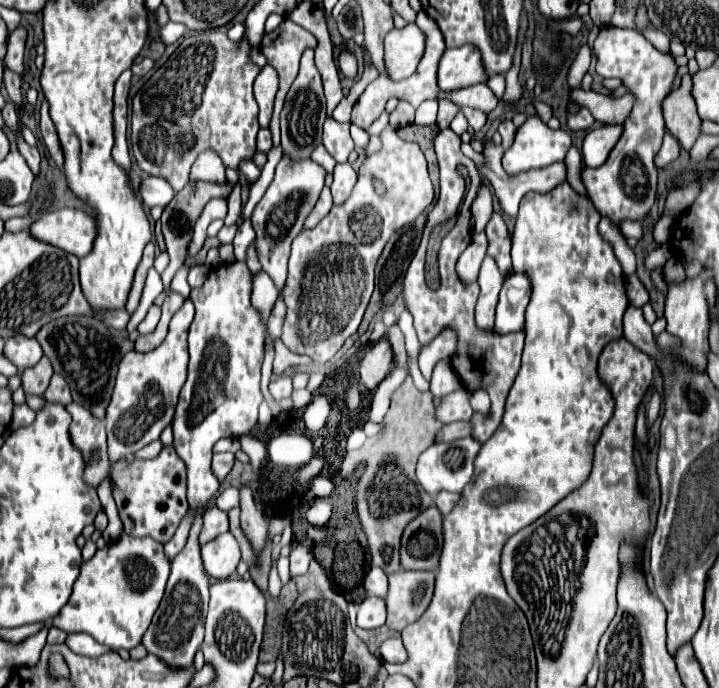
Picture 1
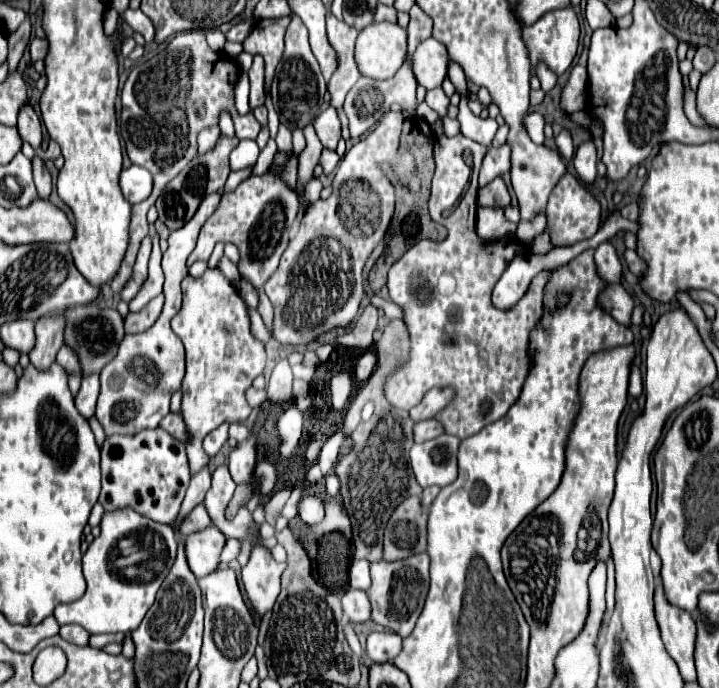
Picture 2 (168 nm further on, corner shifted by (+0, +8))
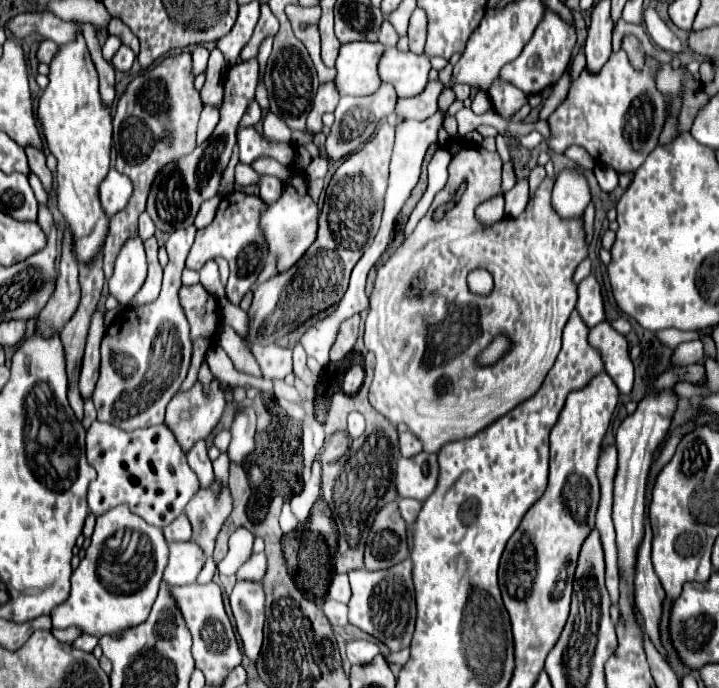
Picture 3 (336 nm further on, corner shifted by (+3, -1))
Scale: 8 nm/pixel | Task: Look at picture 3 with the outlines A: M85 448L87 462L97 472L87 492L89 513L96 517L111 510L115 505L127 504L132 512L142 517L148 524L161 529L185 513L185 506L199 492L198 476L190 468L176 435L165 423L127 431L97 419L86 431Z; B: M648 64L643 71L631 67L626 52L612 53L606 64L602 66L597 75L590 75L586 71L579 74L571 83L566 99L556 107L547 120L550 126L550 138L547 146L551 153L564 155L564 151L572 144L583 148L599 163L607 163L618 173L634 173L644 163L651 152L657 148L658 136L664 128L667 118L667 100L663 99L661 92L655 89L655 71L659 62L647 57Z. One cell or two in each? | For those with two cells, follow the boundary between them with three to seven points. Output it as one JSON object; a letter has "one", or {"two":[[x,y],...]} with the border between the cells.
{"A":"one","B":"one"}

